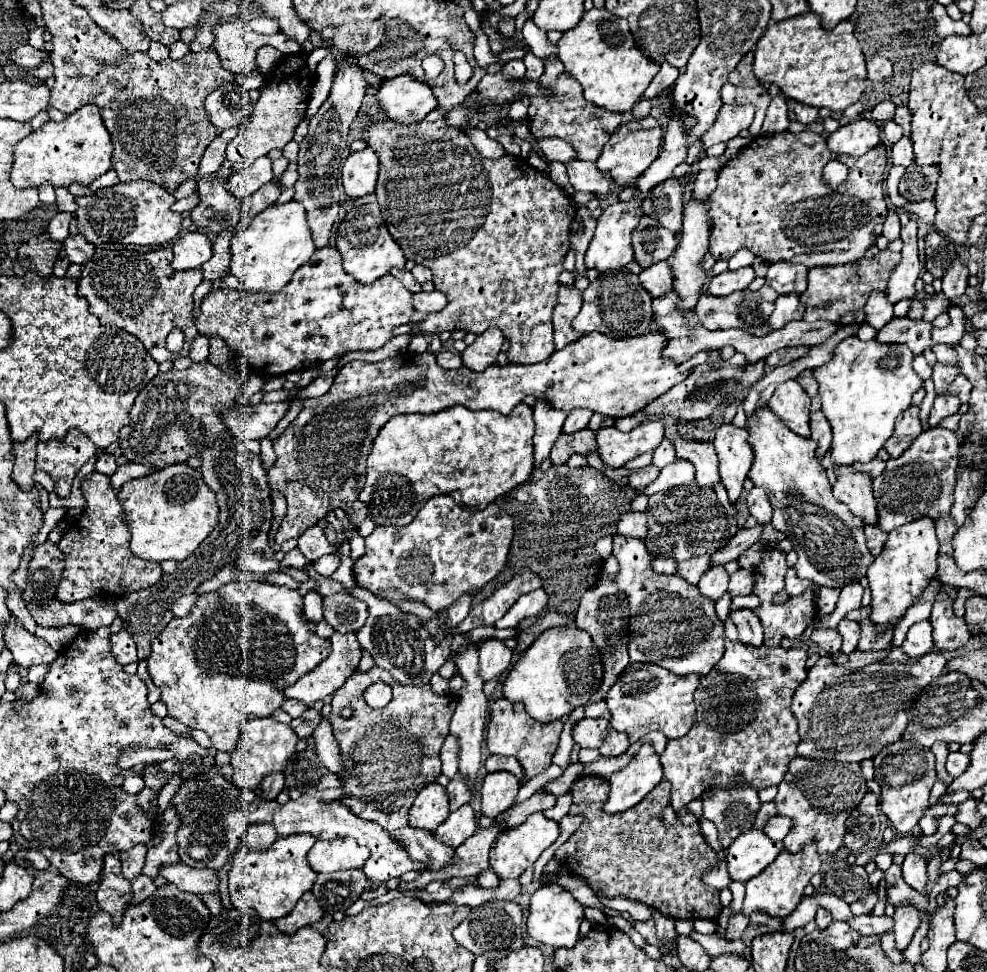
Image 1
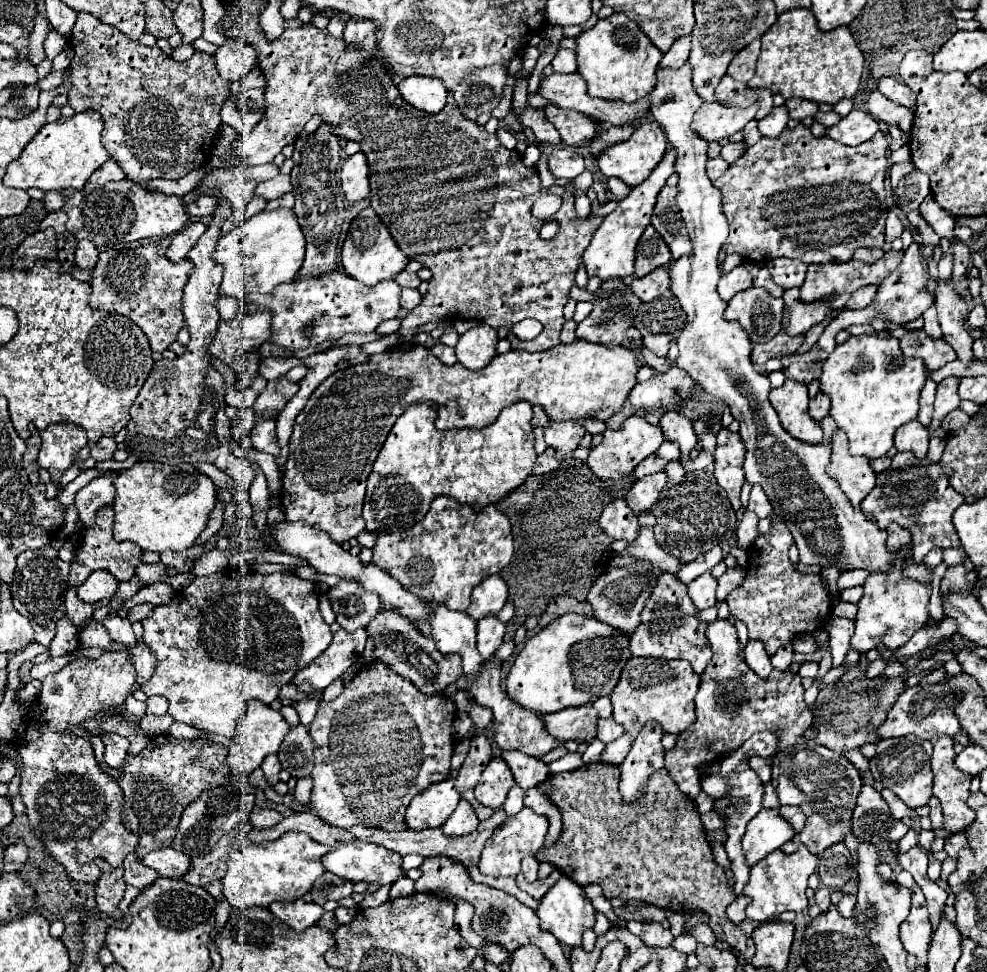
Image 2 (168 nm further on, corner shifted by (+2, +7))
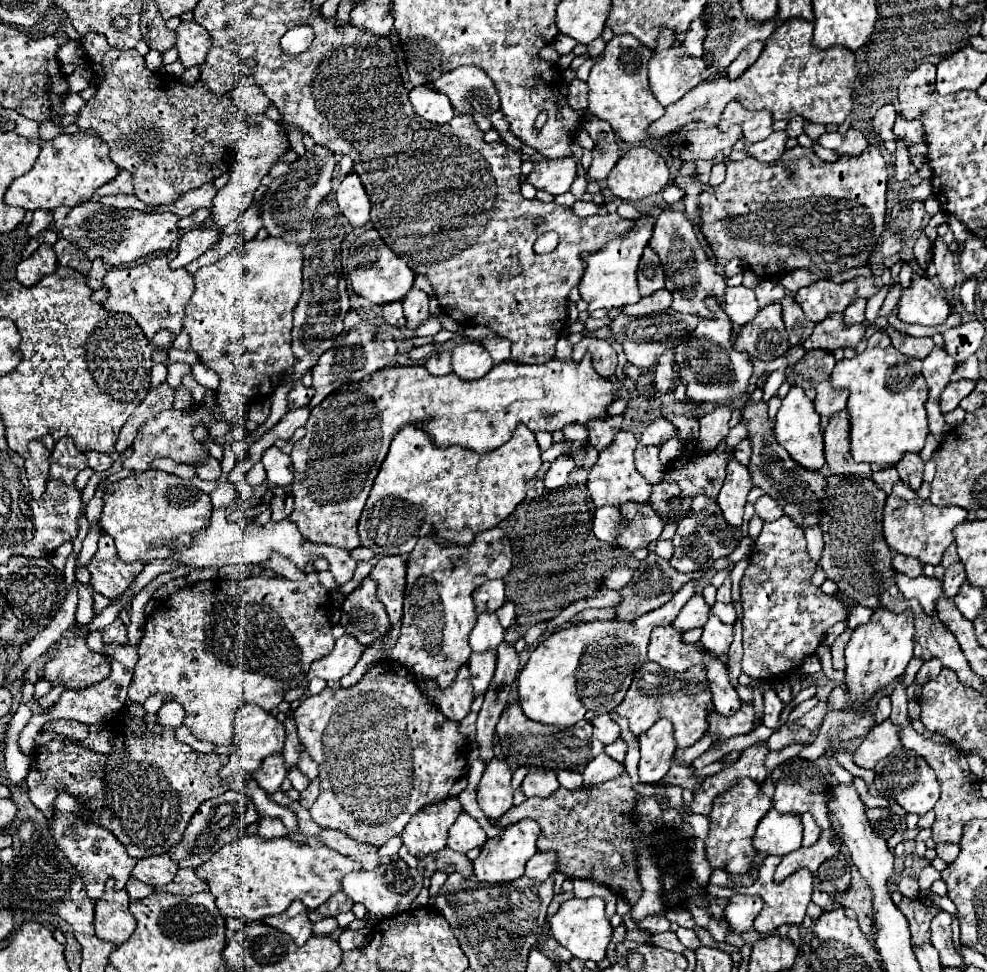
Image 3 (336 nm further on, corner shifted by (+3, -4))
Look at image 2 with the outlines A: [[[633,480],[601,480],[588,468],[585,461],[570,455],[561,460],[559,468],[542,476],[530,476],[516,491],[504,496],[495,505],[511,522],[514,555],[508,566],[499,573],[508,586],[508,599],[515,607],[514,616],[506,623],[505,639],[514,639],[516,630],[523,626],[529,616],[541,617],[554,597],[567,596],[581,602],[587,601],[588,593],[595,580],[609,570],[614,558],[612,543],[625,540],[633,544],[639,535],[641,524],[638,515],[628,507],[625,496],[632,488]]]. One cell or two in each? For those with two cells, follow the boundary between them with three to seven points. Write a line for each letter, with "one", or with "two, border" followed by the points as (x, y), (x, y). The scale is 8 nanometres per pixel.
A: two, border (624, 499), (613, 499), (599, 513), (598, 525), (600, 529), (615, 539)

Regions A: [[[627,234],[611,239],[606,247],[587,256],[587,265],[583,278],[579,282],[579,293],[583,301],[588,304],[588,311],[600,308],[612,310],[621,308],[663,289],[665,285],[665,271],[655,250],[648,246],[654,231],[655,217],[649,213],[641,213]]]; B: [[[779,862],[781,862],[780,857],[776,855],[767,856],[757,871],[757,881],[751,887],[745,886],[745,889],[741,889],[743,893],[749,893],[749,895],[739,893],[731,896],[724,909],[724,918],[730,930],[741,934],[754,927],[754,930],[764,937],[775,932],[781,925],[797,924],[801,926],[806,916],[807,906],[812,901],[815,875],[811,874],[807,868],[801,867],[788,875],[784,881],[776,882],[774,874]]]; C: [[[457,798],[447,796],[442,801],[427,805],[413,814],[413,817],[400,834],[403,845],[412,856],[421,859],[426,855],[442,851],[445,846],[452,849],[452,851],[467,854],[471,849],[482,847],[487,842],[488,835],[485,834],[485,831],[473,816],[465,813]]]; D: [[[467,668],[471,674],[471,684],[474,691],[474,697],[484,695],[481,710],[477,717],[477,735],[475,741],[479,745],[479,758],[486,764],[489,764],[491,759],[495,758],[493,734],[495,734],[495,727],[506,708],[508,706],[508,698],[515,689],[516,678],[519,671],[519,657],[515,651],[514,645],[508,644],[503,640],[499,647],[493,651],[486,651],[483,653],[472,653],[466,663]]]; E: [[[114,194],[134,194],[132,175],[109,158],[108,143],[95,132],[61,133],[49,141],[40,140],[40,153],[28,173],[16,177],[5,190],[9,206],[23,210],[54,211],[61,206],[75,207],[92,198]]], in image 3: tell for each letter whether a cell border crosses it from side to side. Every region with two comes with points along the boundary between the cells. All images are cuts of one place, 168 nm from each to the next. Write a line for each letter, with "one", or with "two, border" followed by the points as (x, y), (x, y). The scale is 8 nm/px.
A: two, border (648, 246), (642, 251), (636, 271), (636, 281), (640, 296)
B: two, border (749, 895), (757, 895), (762, 901), (762, 906), (752, 923), (753, 926)
C: two, border (463, 810), (448, 828), (446, 845)
D: two, border (496, 650), (494, 675), (487, 685), (484, 695)
E: two, border (118, 168), (116, 175), (93, 193), (95, 196)

